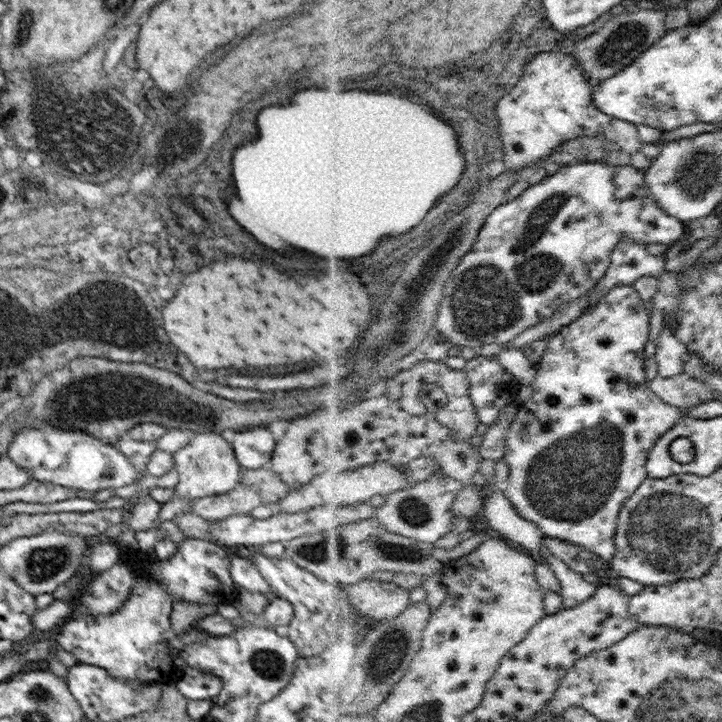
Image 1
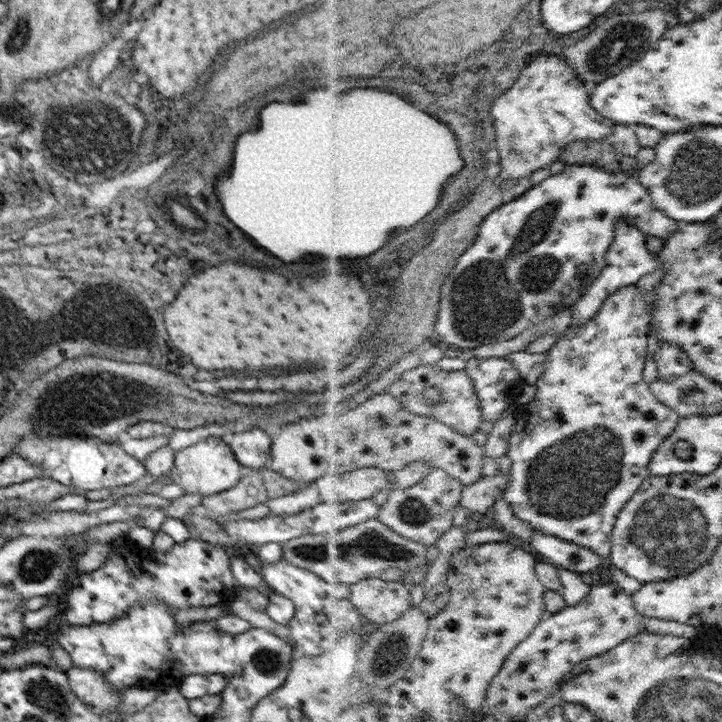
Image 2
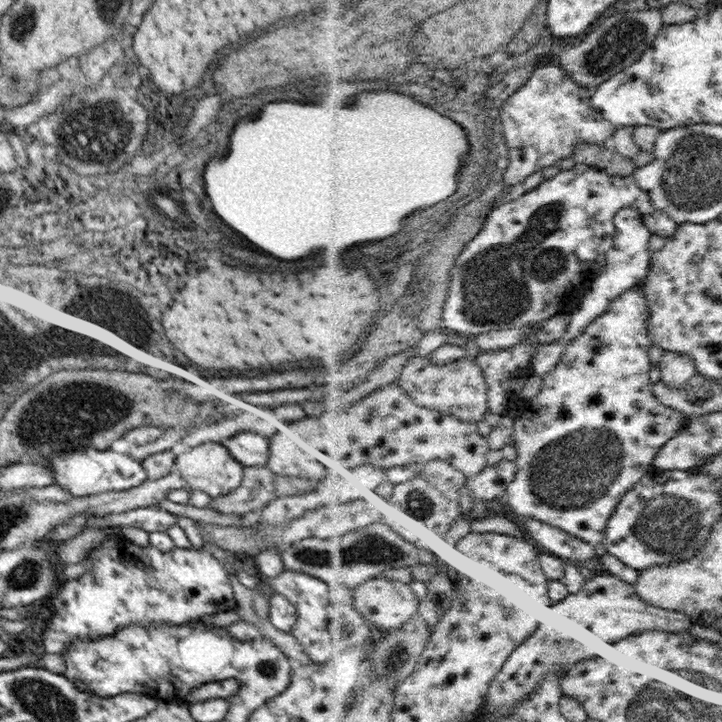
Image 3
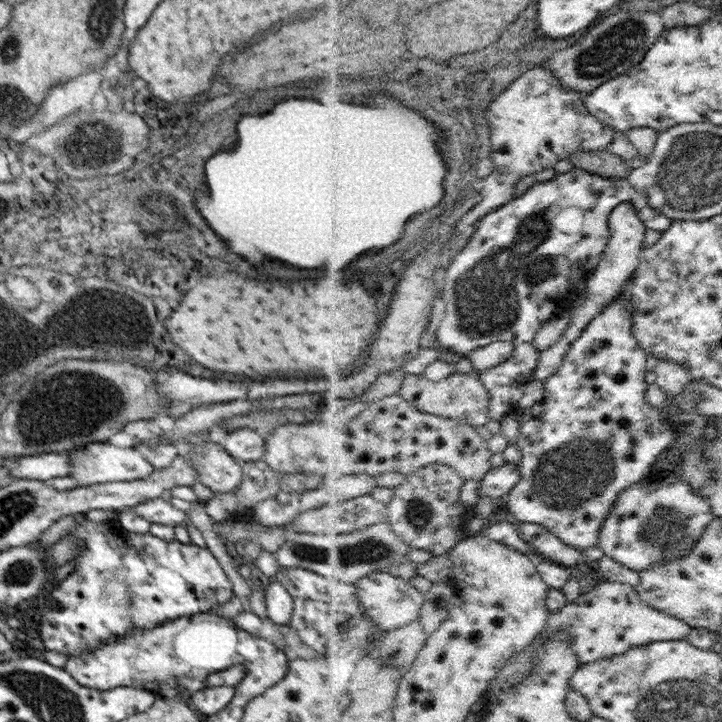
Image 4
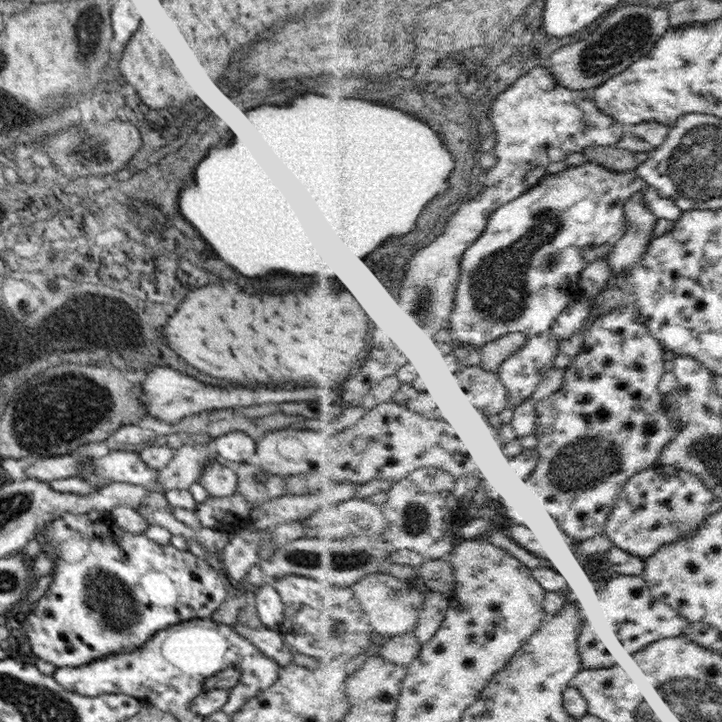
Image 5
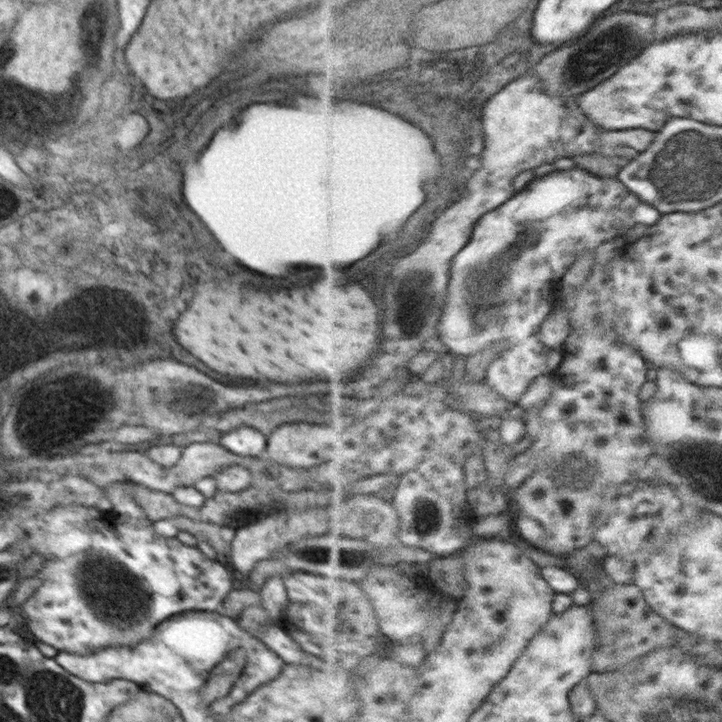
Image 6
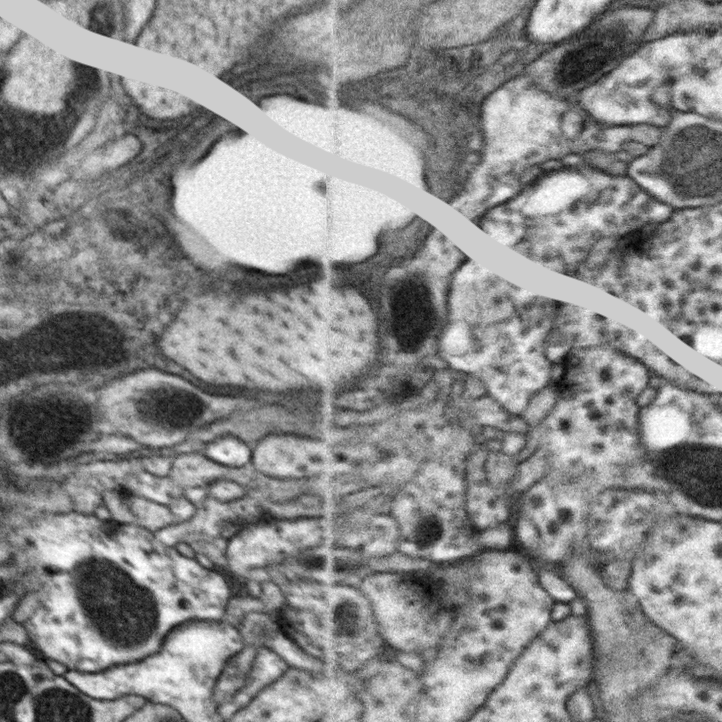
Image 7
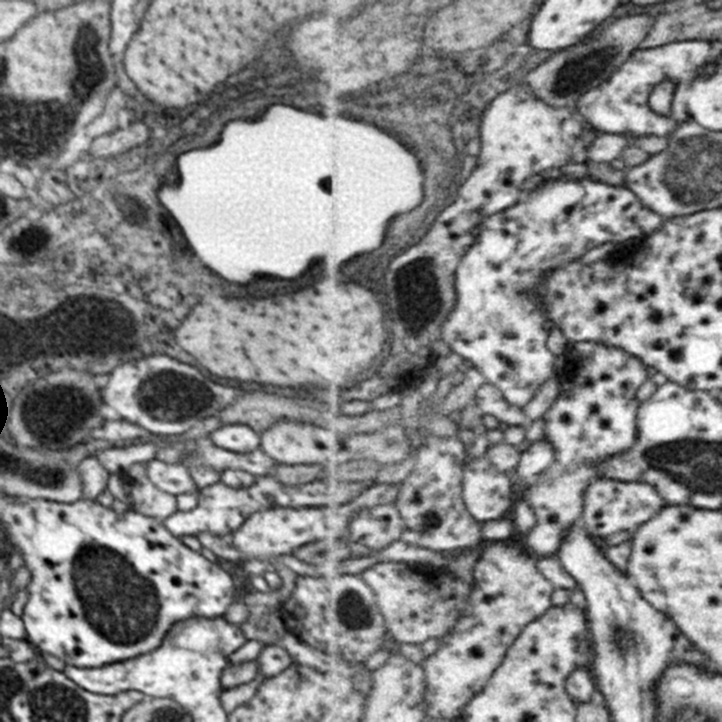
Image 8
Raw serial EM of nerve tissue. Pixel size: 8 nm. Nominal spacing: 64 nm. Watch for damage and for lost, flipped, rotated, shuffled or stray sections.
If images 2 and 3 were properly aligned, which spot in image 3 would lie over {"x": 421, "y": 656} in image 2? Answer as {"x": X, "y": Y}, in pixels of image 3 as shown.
{"x": 424, "y": 658}

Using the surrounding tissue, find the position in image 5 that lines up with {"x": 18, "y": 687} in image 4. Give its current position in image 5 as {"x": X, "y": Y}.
{"x": 9, "y": 694}

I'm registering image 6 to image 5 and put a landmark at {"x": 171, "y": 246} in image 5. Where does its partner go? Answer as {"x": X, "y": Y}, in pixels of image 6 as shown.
{"x": 179, "y": 237}

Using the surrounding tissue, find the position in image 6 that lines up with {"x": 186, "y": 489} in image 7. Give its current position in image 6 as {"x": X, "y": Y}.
{"x": 196, "y": 479}

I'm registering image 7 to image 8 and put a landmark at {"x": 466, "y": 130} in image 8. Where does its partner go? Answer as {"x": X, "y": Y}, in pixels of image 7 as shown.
{"x": 464, "y": 124}

